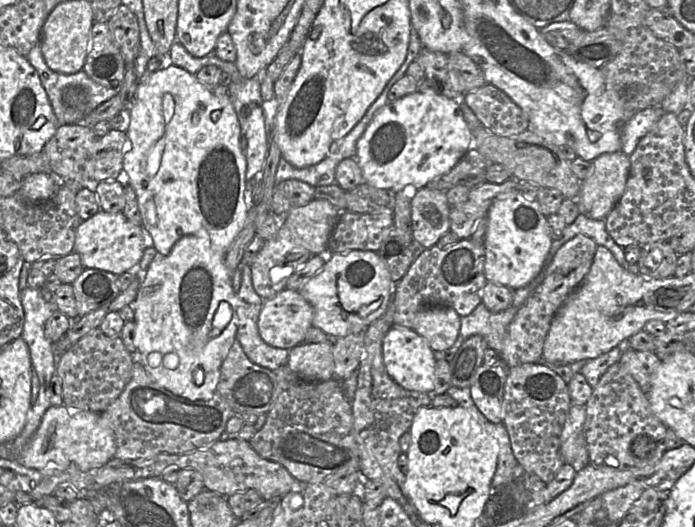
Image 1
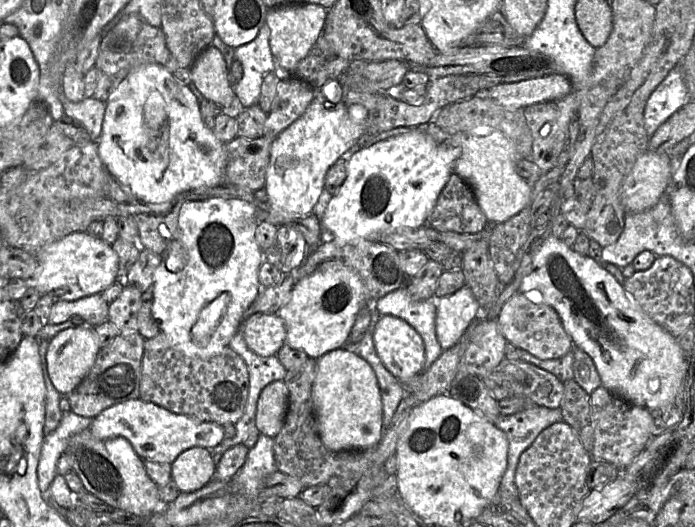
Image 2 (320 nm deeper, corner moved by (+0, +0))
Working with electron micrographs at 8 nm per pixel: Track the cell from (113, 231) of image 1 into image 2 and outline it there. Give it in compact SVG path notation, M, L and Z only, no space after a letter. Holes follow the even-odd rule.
M86 231L74 232L49 244L35 257L38 265L33 277L26 280L27 285L35 287L41 296L49 295L56 301L101 294L120 278L119 260L113 246Z

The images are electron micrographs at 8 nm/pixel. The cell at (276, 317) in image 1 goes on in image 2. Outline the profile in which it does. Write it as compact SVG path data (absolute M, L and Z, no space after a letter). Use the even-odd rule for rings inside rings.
M252 313L245 317L240 331L247 346L260 356L277 355L286 344L286 324L277 313Z

